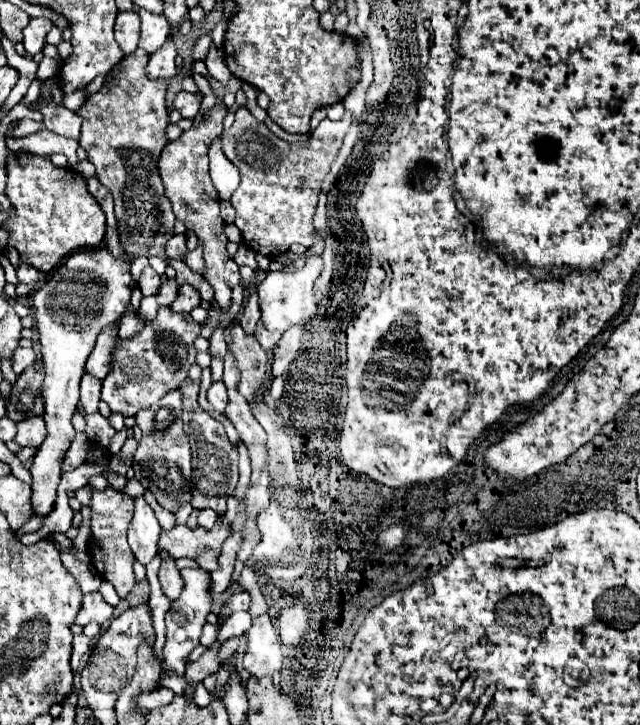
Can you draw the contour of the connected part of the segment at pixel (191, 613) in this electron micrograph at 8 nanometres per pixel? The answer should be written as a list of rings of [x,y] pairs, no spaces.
[[[181,569],[179,573],[183,579],[183,591],[171,603],[171,609],[165,615],[167,643],[163,649],[163,659],[167,665],[167,673],[173,673],[173,675],[185,673],[185,665],[187,665],[185,659],[199,645],[199,635],[205,625],[205,617],[211,611],[211,601],[213,601],[213,597],[209,595],[209,573],[205,569]]]

